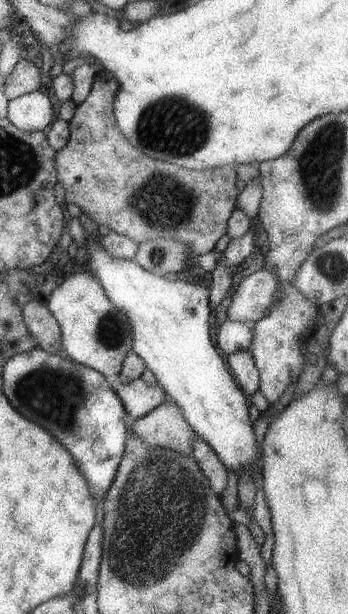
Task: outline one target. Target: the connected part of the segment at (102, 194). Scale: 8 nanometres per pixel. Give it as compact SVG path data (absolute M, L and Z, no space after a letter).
M102 68L99 74L95 77L92 84L92 89L90 90L89 96L85 99L85 102L77 105L75 109L73 118L70 120L70 135L67 144L63 148L60 148L56 153L56 171L58 174L58 182L65 188L66 192L66 202L73 202L79 206L83 213L87 214L93 222L98 225L106 224L111 230L116 233L122 234L123 236L129 237L134 240L138 245L144 243L145 241L159 238L164 239L175 239L185 243L190 246L190 260L186 265L186 270L190 269L193 264L197 264L197 260L201 255L213 251L215 244L221 236L226 234L228 229L228 220L231 218L232 212L236 209L238 194L235 182L238 178L238 173L236 166L227 165L222 167L217 167L216 169L203 169L203 170L187 170L187 168L177 168L173 164L167 164L167 162L159 162L159 160L153 160L153 158L147 158L143 152L137 152L137 148L133 148L130 140L126 139L125 135L122 135L121 129L118 127L118 122L116 121L114 115L113 102L116 97L116 91L118 85L114 78L112 72L106 71Z

